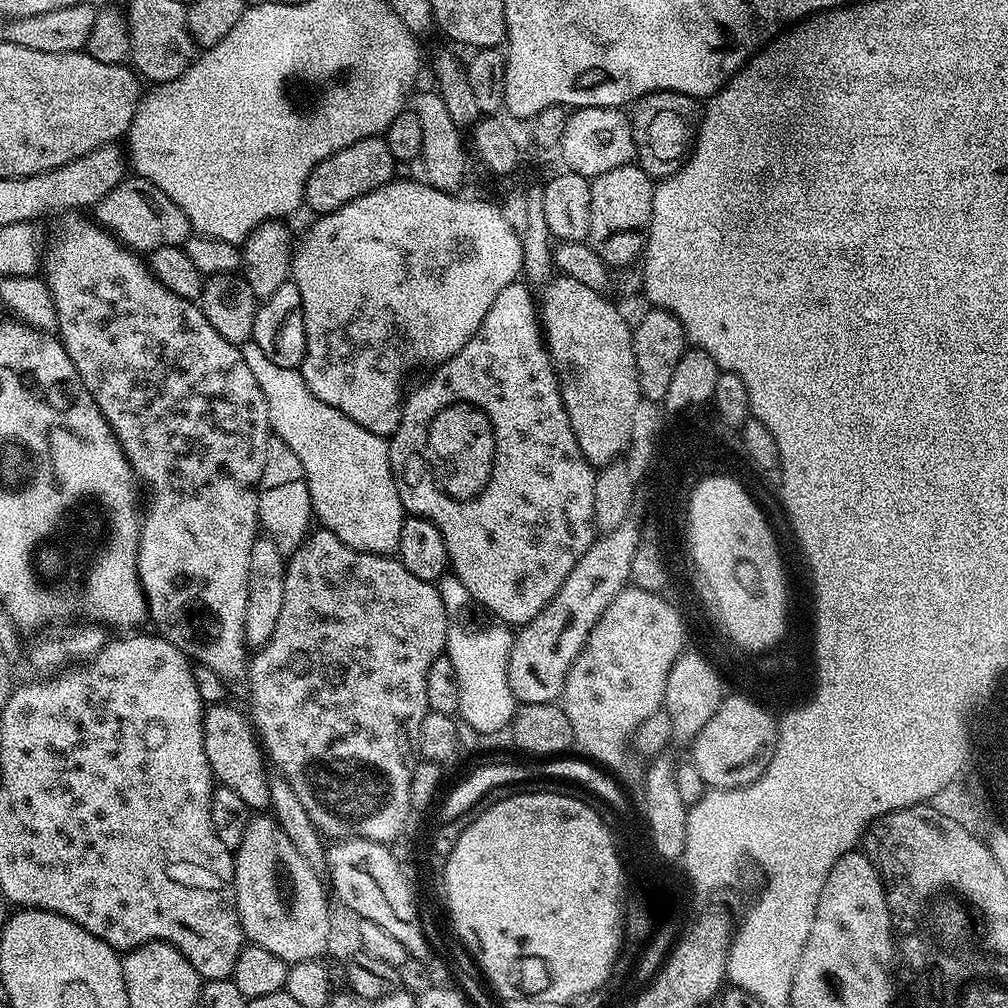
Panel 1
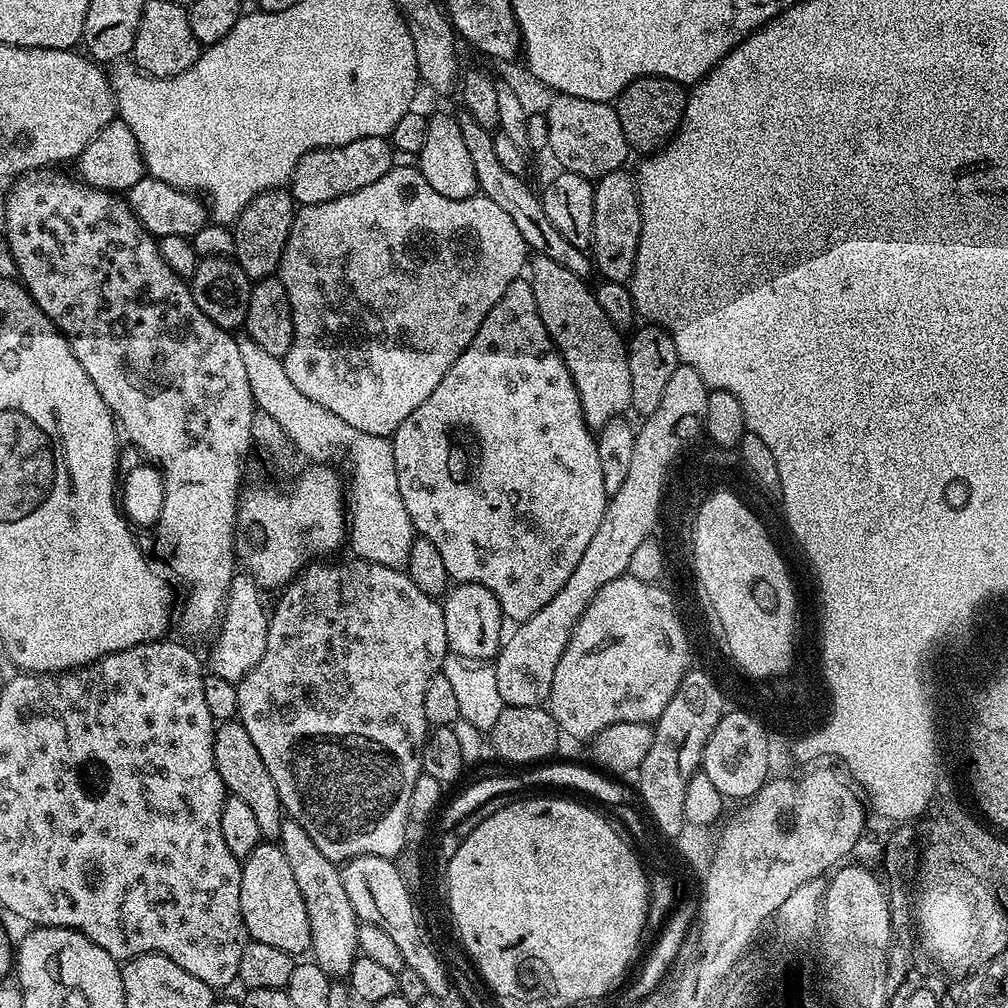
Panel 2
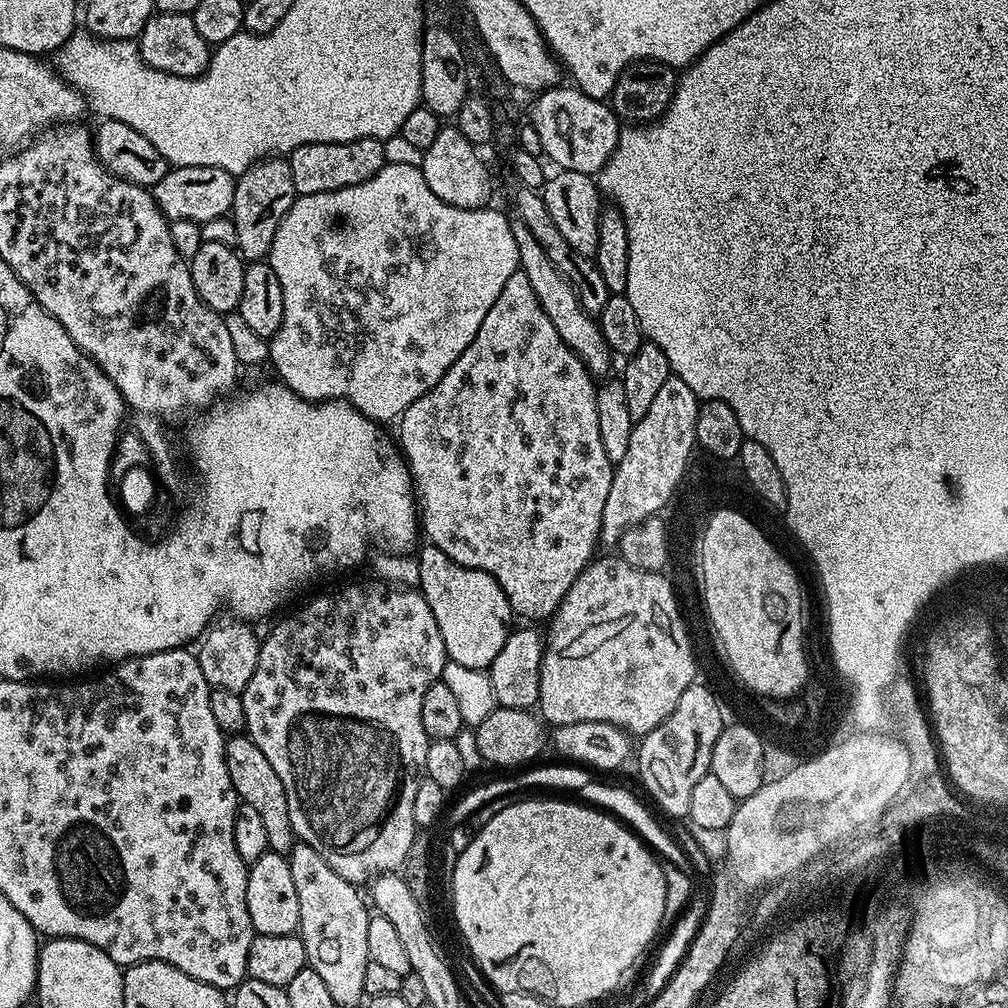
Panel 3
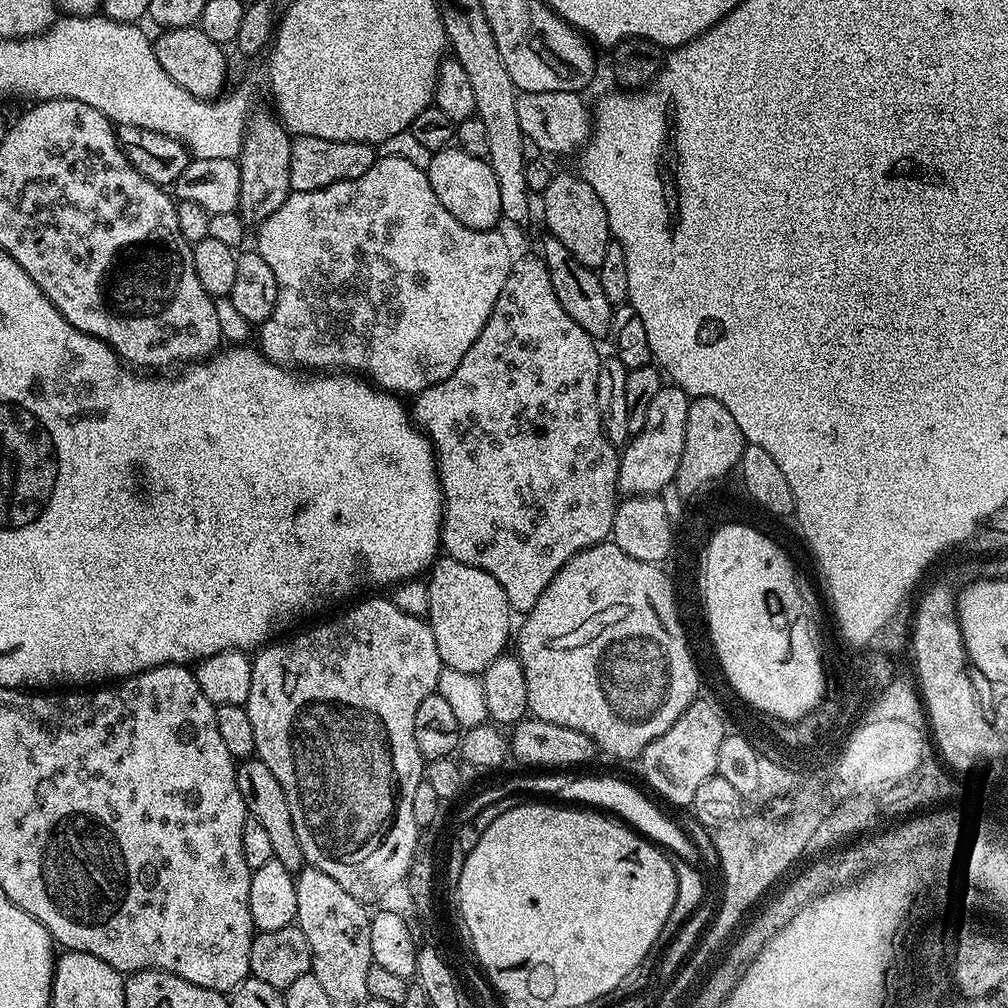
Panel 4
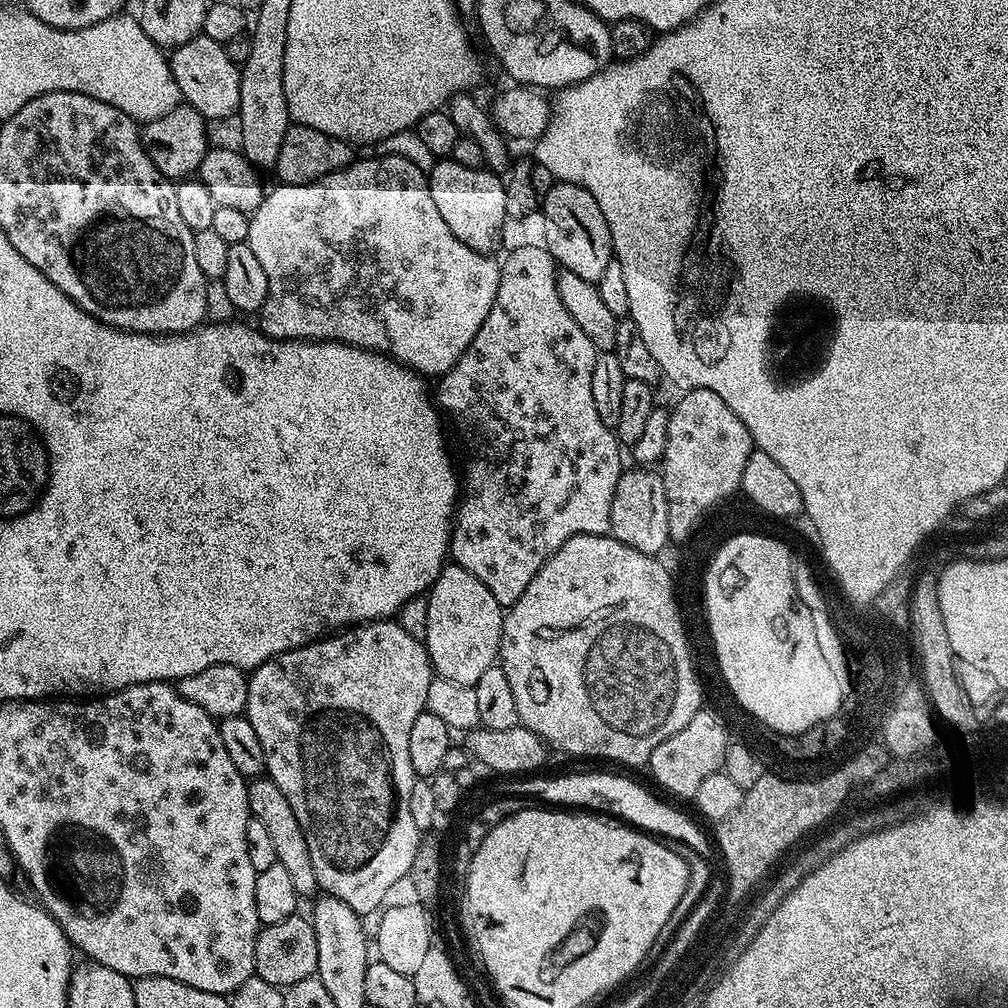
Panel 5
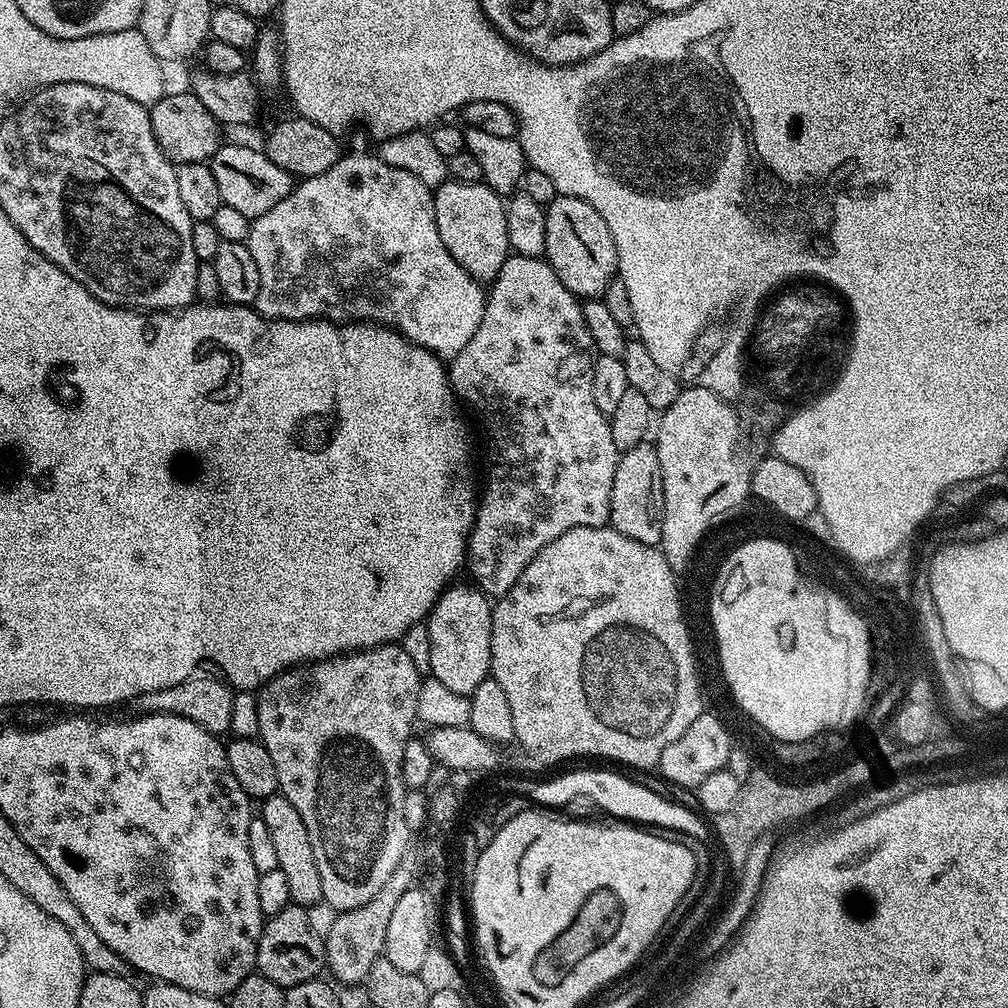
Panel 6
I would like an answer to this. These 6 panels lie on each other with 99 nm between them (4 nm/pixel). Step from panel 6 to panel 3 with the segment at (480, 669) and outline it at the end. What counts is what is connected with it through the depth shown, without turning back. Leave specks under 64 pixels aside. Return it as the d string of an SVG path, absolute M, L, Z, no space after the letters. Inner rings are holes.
M424 546L418 552L420 561L420 586L418 591L424 595L438 622L442 642L448 660L458 666L489 669L498 658L498 650L506 642L514 613L502 586L482 570L474 570L454 562L447 552L431 546Z

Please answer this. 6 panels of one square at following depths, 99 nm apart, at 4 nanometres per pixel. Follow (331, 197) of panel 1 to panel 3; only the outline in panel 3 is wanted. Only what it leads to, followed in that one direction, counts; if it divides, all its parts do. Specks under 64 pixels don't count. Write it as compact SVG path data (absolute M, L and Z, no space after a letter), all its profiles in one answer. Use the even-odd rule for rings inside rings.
M362 138L350 142L307 144L292 151L287 161L290 174L294 174L297 196L342 190L346 186L358 186L358 182L366 182L366 178L374 178L374 174L384 168L384 141Z

